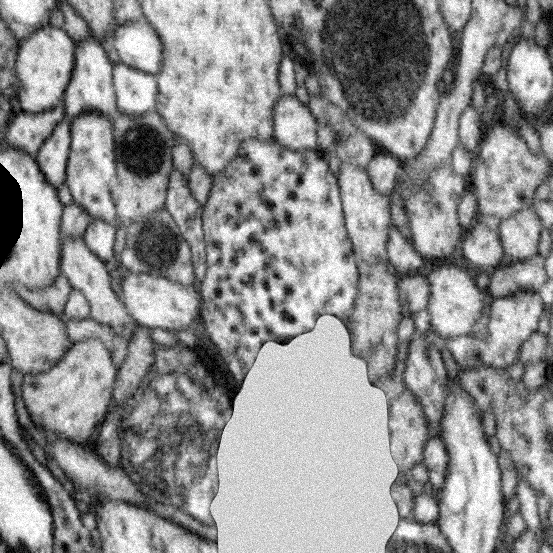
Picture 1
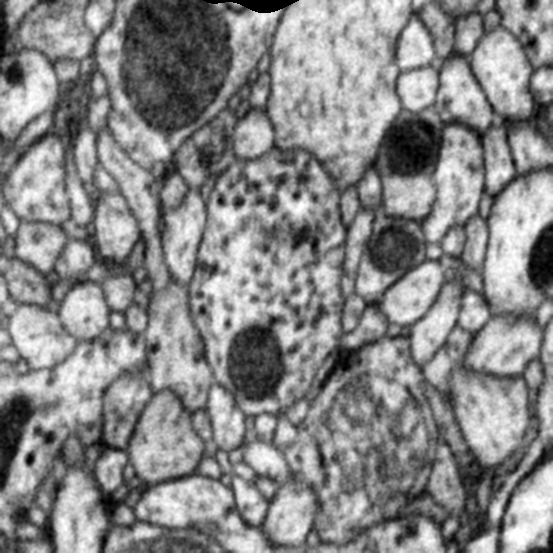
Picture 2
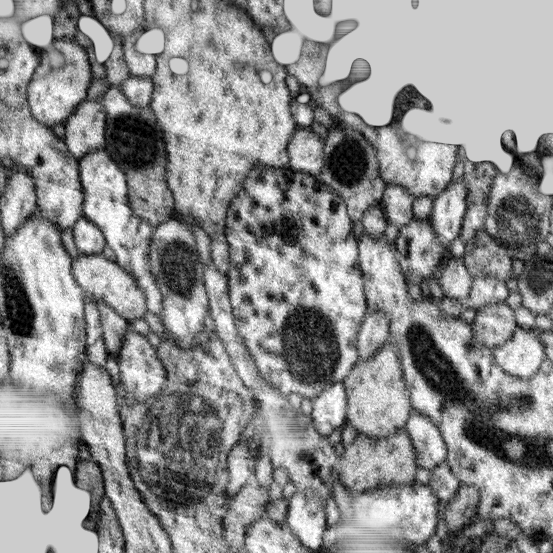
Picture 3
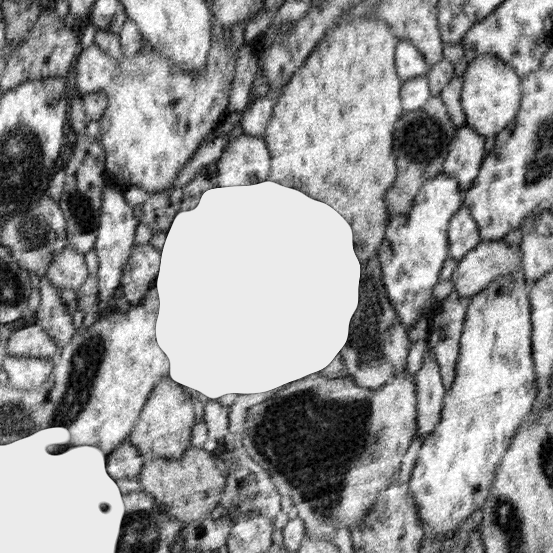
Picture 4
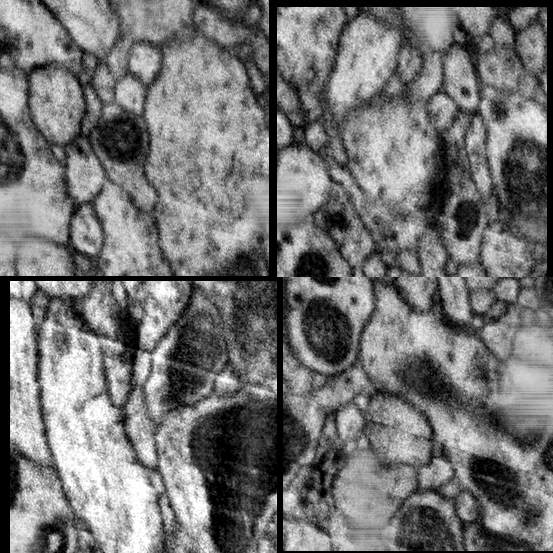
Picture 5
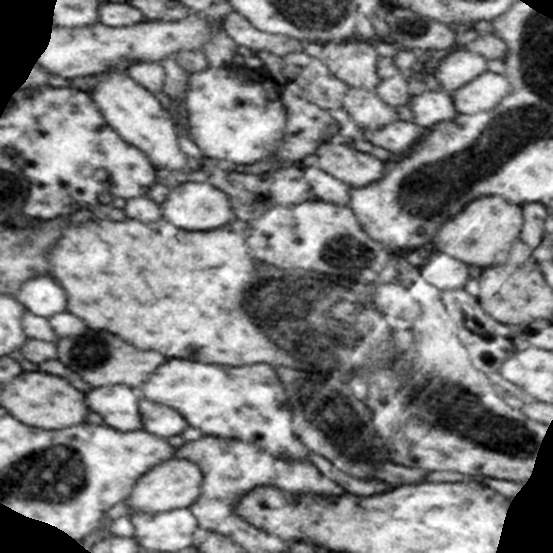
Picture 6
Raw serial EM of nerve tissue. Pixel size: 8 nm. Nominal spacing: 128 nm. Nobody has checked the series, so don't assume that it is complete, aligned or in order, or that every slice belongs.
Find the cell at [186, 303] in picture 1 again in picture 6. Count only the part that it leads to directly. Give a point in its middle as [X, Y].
[175, 485]

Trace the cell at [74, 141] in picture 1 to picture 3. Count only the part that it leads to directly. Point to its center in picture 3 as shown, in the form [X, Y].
[104, 205]

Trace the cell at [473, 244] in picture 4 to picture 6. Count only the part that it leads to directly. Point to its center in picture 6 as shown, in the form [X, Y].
[159, 422]

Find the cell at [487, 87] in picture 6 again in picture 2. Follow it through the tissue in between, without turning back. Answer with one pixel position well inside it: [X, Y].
[43, 341]

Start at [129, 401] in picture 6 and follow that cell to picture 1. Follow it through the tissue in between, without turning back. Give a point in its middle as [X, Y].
[88, 89]

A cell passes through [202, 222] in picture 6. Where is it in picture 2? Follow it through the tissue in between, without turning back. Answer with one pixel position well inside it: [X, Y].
[256, 135]

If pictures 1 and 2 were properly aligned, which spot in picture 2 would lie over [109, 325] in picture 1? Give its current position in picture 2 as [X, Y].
[443, 325]

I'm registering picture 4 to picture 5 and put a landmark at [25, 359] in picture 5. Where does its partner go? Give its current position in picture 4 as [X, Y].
[536, 355]

